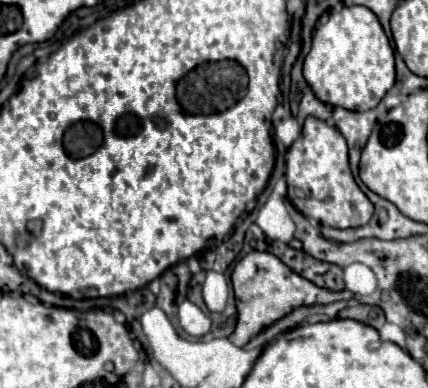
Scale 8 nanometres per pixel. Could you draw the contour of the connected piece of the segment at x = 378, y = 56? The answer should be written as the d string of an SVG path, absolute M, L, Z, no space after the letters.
M362 5L342 7L340 11L330 11L318 19L312 49L304 61L304 77L308 85L312 87L314 95L322 103L340 105L350 111L368 111L380 103L380 99L386 95L386 91L396 81L396 69L394 69L394 49L390 45L390 39L386 37L378 17Z

